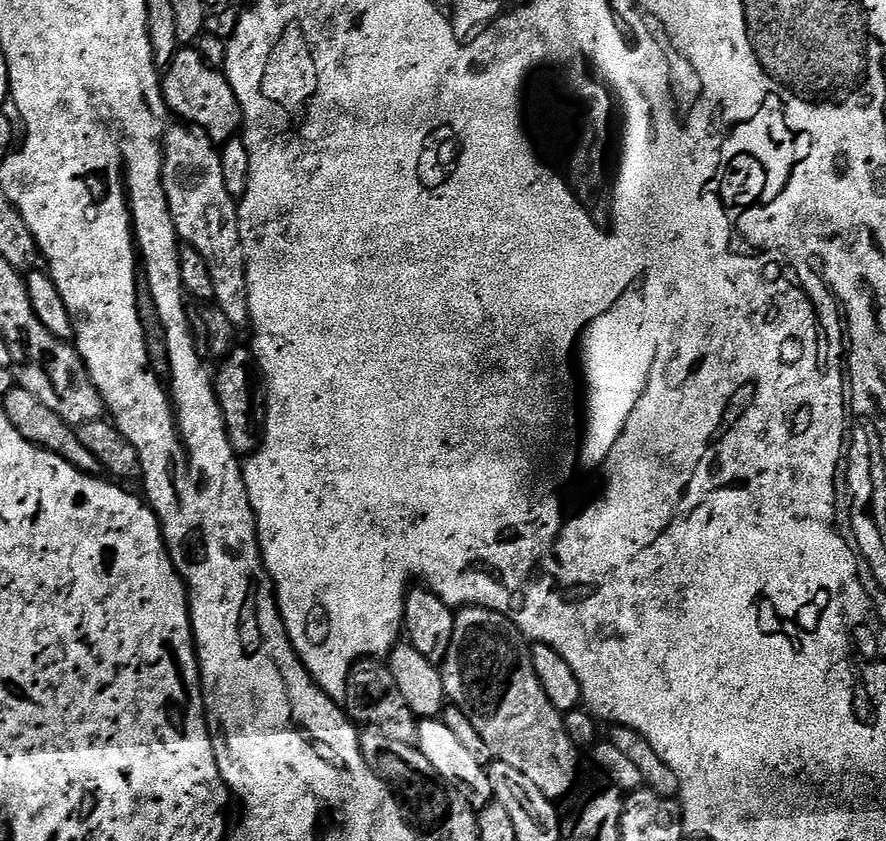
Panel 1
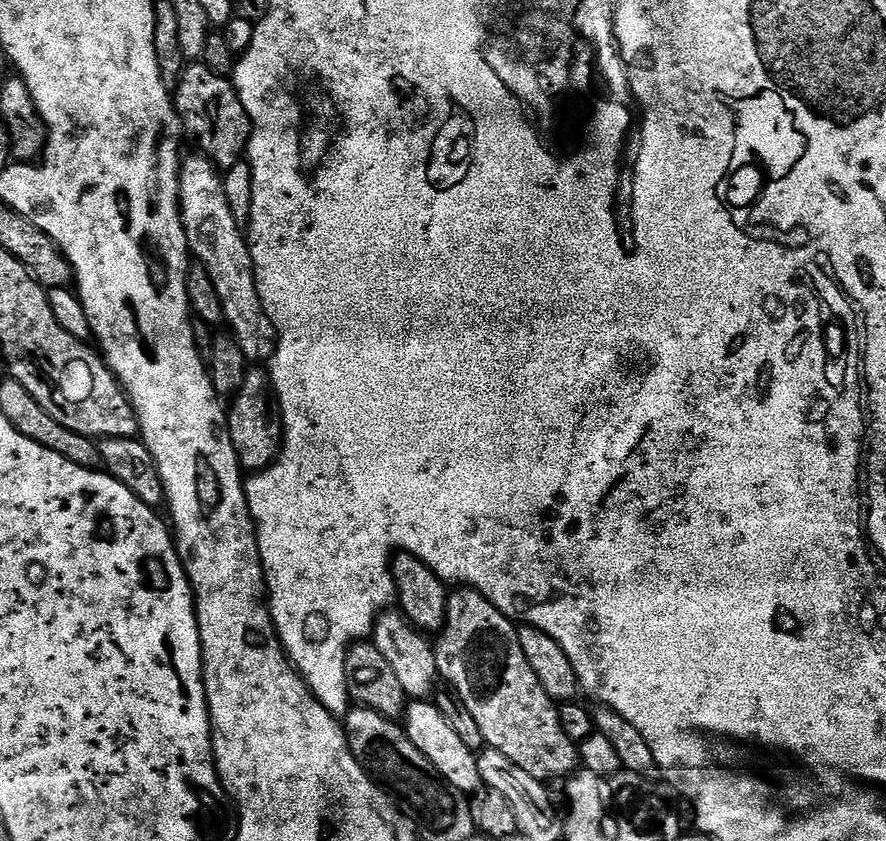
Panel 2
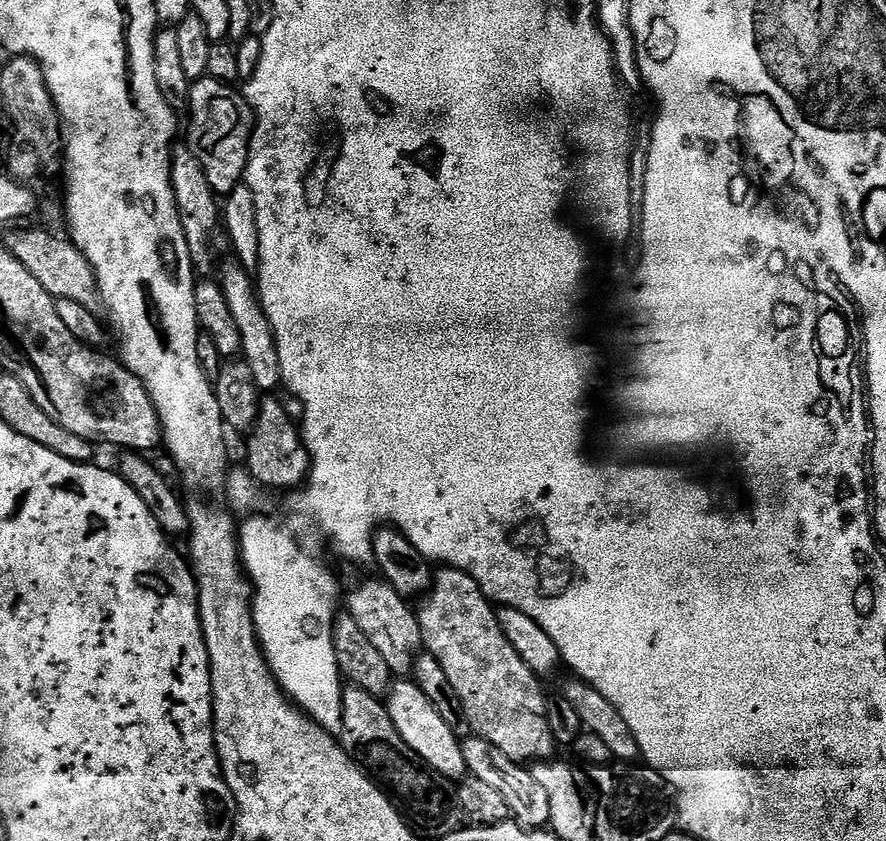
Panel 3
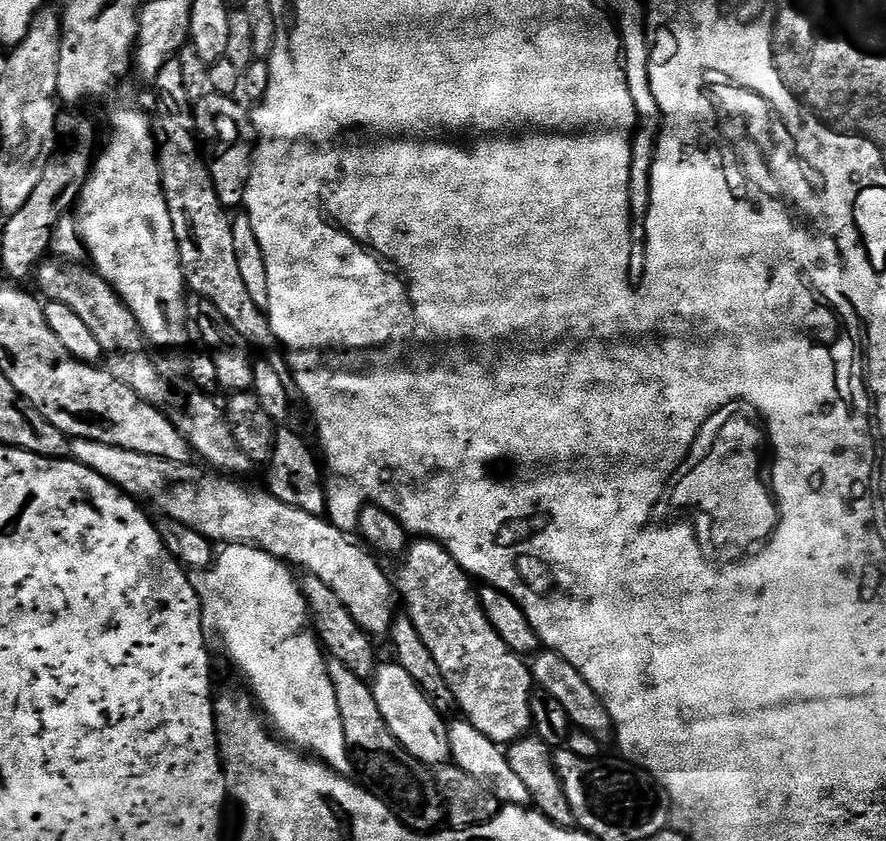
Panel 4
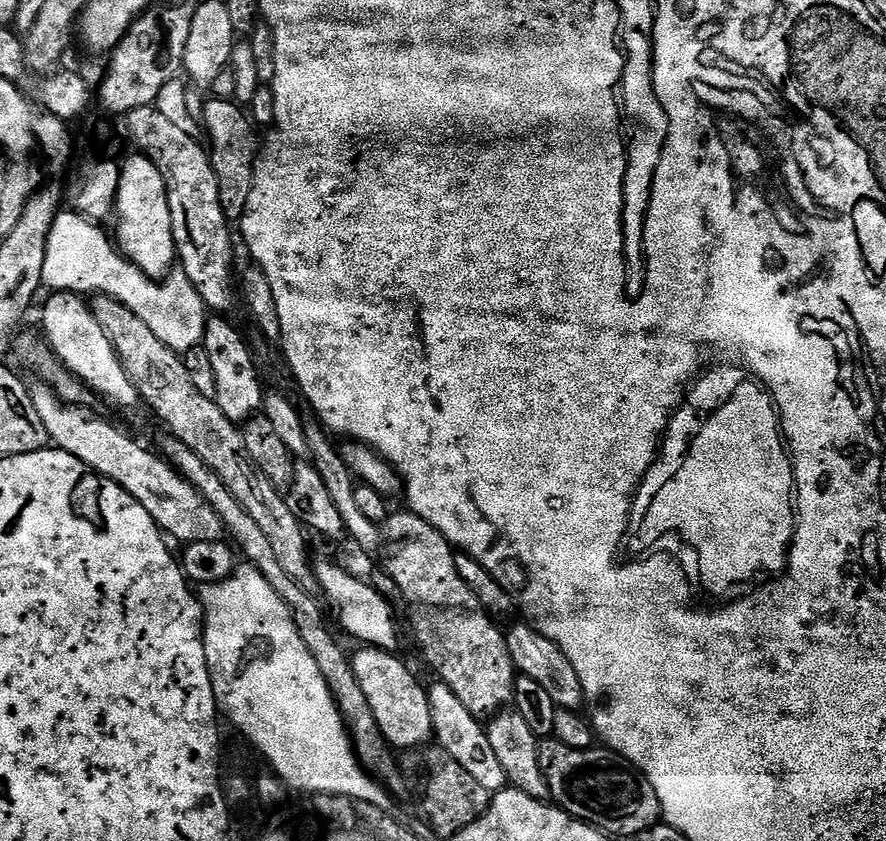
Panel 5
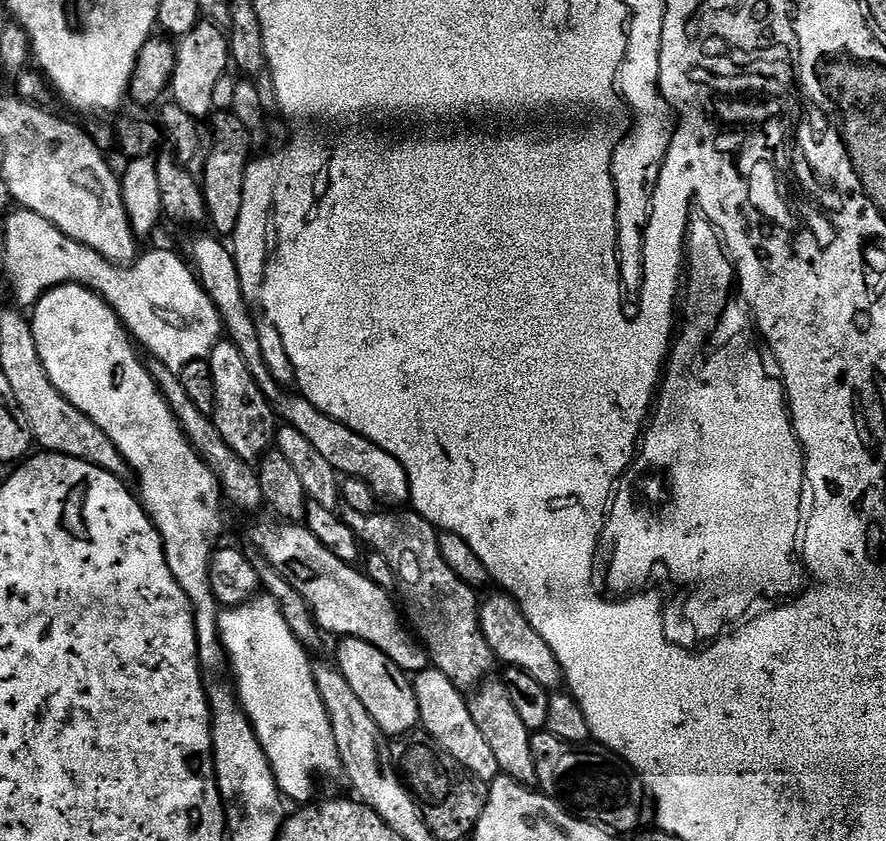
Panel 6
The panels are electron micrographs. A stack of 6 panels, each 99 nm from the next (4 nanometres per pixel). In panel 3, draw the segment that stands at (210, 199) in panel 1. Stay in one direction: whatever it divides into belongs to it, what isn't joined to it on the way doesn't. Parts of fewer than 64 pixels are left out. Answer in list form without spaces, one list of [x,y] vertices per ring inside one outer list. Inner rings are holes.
[[[229,258],[220,268],[218,283],[226,300],[226,306],[234,318],[234,326],[238,326],[240,335],[240,356],[250,366],[250,374],[261,393],[272,394],[281,387],[280,363],[276,349],[276,336],[272,333],[270,322],[266,318],[264,308],[260,305],[260,297],[254,287],[254,280],[249,271],[235,259]]]

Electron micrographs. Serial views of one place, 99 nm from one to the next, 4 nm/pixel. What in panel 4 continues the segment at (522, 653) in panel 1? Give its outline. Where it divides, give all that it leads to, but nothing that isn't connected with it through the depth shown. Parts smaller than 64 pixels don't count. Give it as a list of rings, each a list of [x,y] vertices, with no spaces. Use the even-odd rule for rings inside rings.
[[[416,538],[409,543],[406,551],[399,557],[400,565],[394,571],[394,583],[399,599],[406,607],[406,615],[414,622],[414,630],[426,642],[426,650],[430,650],[434,662],[438,662],[442,670],[442,678],[446,678],[450,690],[454,690],[456,707],[463,719],[469,720],[486,738],[495,744],[507,746],[532,732],[532,715],[530,714],[530,698],[534,691],[534,681],[529,665],[521,657],[498,638],[498,630],[490,626],[490,618],[480,605],[480,593],[473,577],[454,562],[454,558],[436,540]]]

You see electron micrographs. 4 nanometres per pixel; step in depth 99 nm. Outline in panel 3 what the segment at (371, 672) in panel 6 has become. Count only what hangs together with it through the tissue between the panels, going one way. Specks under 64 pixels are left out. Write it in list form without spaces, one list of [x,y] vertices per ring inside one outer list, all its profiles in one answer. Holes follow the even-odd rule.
[[[404,678],[393,683],[387,693],[386,703],[398,734],[402,734],[406,746],[410,746],[410,750],[414,750],[414,754],[418,754],[418,758],[422,758],[424,763],[432,767],[438,776],[443,776],[445,781],[459,782],[465,779],[468,767],[461,737],[456,736],[454,730],[450,730],[450,726],[446,726],[446,722],[442,722],[442,714],[438,714],[438,710],[434,710],[434,706],[430,706],[430,698],[426,698],[426,694],[422,694],[422,690],[415,682]]]

